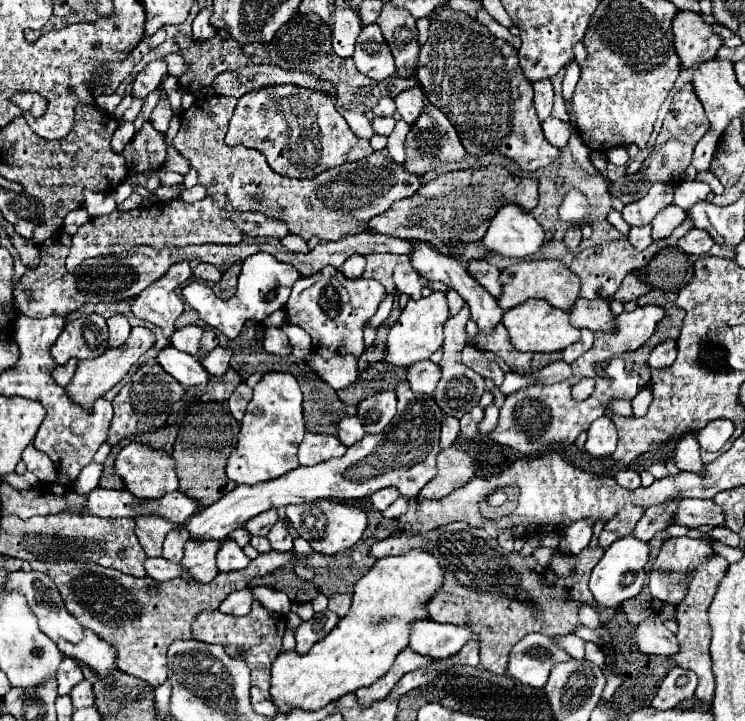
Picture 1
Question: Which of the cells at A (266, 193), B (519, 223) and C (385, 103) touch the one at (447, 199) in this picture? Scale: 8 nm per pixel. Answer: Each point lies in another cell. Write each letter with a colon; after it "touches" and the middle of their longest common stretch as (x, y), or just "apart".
A: touches (391, 205)
B: touches (500, 210)
C: apart

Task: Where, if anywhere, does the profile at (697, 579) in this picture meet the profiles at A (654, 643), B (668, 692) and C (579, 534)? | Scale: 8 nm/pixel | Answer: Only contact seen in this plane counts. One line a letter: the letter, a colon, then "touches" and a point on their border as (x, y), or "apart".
A: touches (678, 646)
B: touches (689, 670)
C: apart

